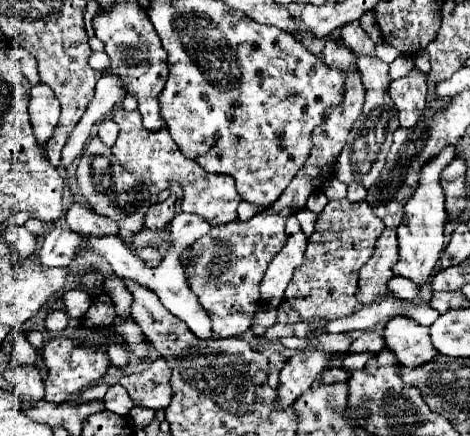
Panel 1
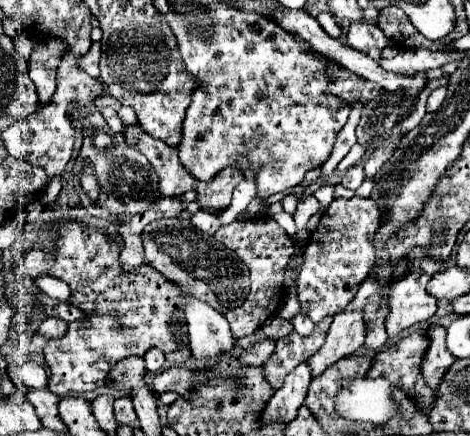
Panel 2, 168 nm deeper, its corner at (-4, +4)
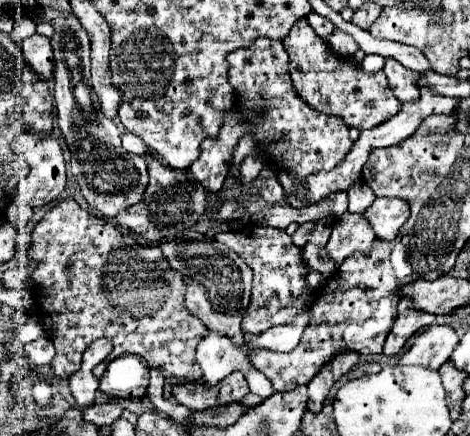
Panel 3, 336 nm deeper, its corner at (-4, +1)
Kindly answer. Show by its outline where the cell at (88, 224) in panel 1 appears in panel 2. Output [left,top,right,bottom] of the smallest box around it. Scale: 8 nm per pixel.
[141,219,251,313]

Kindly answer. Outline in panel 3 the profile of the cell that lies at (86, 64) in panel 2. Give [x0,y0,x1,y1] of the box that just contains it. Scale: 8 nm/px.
[21,34,55,80]

